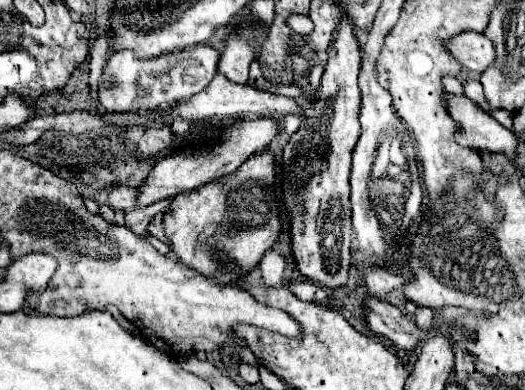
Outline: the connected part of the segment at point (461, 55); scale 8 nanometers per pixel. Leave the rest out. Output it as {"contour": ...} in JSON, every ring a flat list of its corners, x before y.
{"contour":[[463,31,459,35,453,35,443,45,463,67,477,73,485,71,495,61,493,43,489,43,485,35,475,31]]}

